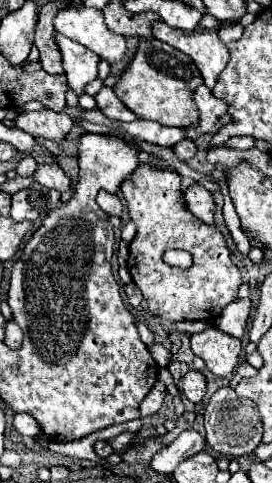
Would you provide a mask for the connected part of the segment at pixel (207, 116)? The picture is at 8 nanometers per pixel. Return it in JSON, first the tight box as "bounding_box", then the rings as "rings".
{"bounding_box":[183,85,227,139],"rings":[[[199,85],[199,89],[195,89],[193,101],[197,105],[197,109],[199,109],[199,121],[193,127],[183,129],[189,139],[197,139],[199,135],[209,133],[211,127],[217,123],[217,119],[227,113],[227,103],[217,101],[213,97],[213,93],[205,85]]]}

